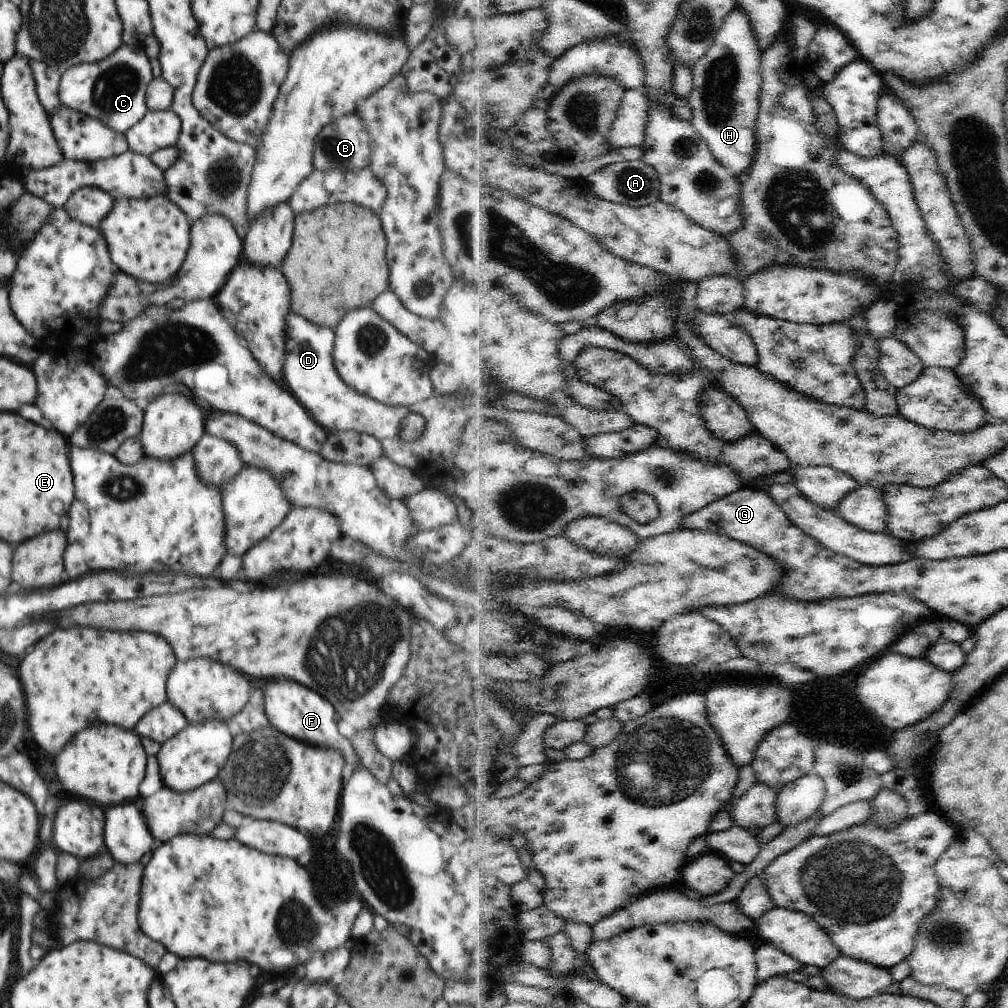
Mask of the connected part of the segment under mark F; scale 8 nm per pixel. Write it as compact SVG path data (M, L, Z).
M278 679L269 682L270 684L264 688L263 706L267 720L275 730L280 730L304 743L325 749L337 749L343 755L345 764L354 769L359 768L360 759L352 749L349 736L342 736L337 730L337 711L330 702L292 680Z

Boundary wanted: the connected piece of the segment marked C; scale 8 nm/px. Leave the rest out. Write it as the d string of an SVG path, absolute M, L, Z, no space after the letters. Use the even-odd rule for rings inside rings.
M122 44L103 60L68 68L59 83L59 100L61 105L125 134L146 115L145 95L152 80L151 60L143 48Z

